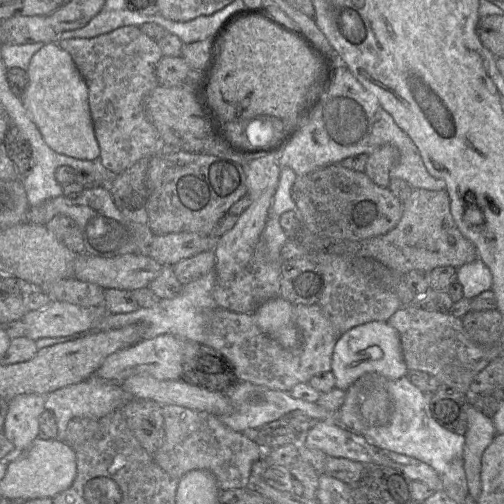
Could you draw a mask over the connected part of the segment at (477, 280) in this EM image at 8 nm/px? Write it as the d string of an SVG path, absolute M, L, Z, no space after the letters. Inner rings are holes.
M477 258L457 268L456 282L462 286L463 297L473 299L480 293L491 290L492 275L484 262Z

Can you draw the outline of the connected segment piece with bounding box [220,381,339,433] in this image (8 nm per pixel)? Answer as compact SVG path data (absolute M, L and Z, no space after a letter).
M237 381L227 388L224 393L229 398L233 410L230 414L220 417L220 419L226 426L236 432L242 433L247 428L260 428L290 413L301 413L320 421L339 424L337 411L329 411L317 403L294 398L287 391L271 390L265 386L255 385L250 382Z

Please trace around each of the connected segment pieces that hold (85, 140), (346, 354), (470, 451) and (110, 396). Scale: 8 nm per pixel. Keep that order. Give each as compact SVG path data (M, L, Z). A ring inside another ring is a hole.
M56 42L43 45L31 58L27 69L28 86L21 99L28 116L45 143L56 153L95 160L100 148L95 137L88 102L88 87L71 55Z
M372 321L354 327L342 334L333 350L331 372L336 379L335 388L346 390L362 375L376 372L396 380L406 377L407 368L402 355L399 333L387 322Z
M467 403L467 431L462 459L468 494L475 499L478 499L481 492L481 458L496 434L492 418Z
M91 377L76 384L65 386L45 395L45 409L51 411L57 423L56 440L64 442L66 429L69 422L74 418L94 418L100 419L110 412L121 409L132 396L124 391L120 384L107 385L96 382L99 377Z

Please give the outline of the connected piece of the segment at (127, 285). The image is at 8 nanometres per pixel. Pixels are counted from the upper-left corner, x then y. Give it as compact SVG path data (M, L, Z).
M82 253L77 255L72 277L105 289L133 291L148 287L163 266L143 253L103 258Z

